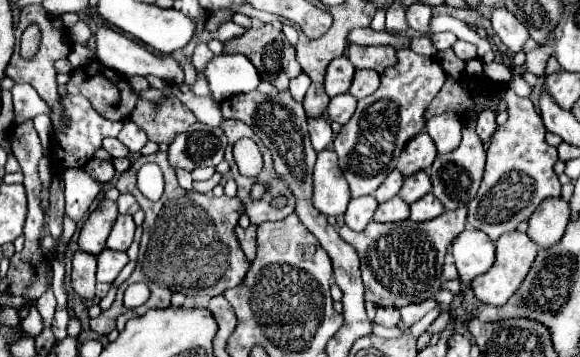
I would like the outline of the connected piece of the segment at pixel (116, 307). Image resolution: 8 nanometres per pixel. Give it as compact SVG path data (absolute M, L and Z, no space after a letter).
M121 285L115 303L113 303L107 311L103 311L99 317L91 319L91 329L93 329L95 333L99 333L99 335L109 335L109 333L115 329L115 319L119 317L119 313L125 313L125 311L127 311L127 307L123 305L123 289L125 289L125 287Z

